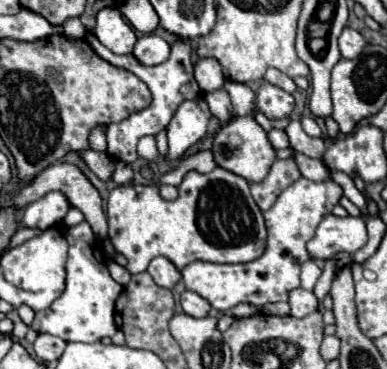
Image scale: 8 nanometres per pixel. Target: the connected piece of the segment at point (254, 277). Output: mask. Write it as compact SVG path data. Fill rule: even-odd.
M306 178L296 180L290 188L286 188L280 194L276 204L264 212L266 228L268 228L268 246L258 260L246 264L192 262L182 270L182 280L186 288L198 292L202 298L206 298L212 304L212 308L220 312L226 312L240 302L248 302L258 308L268 302L286 302L288 292L300 286L302 262L310 258L306 250L306 242L312 238L324 214L328 214L338 204L340 198L342 198L342 188L334 180L324 180L324 182L310 182Z

